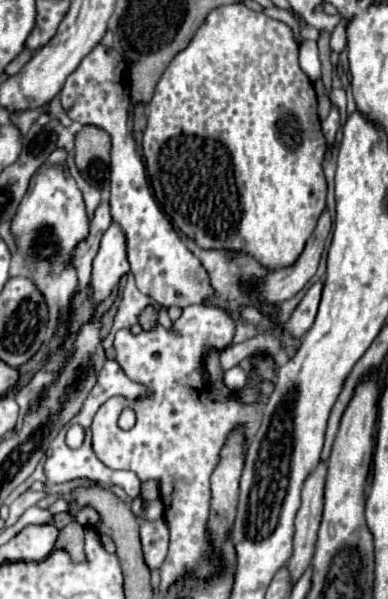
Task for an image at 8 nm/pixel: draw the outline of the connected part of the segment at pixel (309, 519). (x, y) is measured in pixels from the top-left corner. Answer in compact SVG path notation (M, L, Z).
M318 463L314 473L306 479L302 491L302 507L296 515L296 535L294 535L294 553L288 561L292 581L298 581L314 557L318 527L322 521L324 509L324 481L326 481L326 463Z

